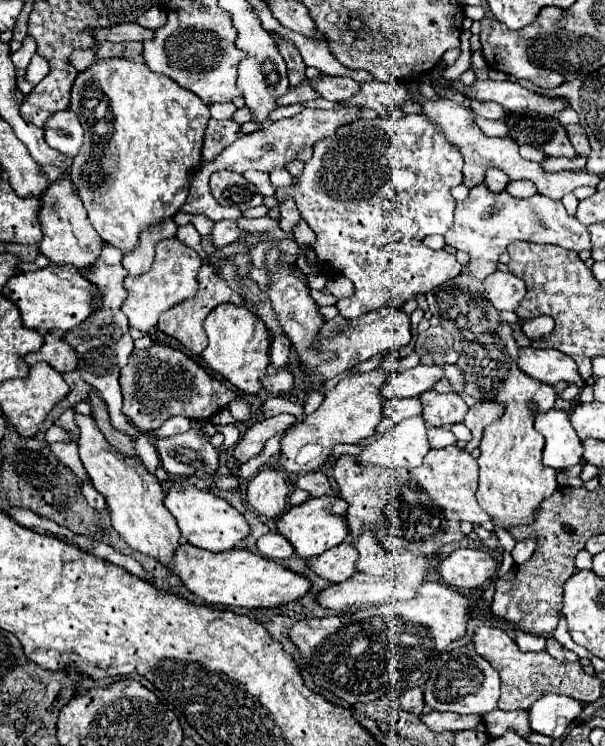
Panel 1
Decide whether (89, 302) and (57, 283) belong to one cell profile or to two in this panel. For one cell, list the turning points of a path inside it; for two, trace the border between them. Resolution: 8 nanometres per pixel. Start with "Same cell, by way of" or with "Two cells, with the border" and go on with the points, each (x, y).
Same cell, by way of (73, 292)

